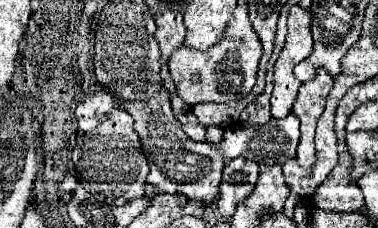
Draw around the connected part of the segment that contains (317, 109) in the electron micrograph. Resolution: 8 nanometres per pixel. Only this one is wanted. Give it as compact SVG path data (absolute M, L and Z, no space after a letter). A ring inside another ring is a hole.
M320 69L316 79L308 81L308 83L302 83L302 87L300 87L296 105L292 109L292 113L300 119L301 123L300 145L298 145L300 165L308 167L316 159L316 121L318 121L320 113L324 111L326 97L328 97L332 85L334 85L334 79L328 77L328 73L324 73L324 69Z

